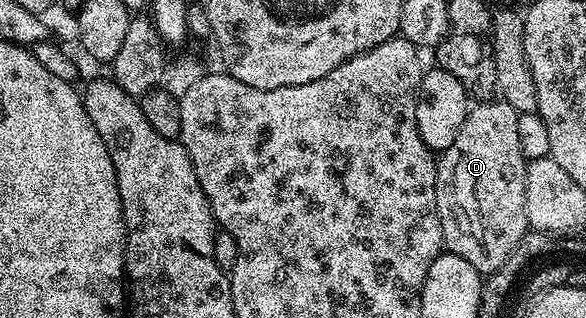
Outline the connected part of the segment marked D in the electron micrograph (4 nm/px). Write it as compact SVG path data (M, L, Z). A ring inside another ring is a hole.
M501 98L475 103L464 118L464 126L460 126L460 134L456 134L456 142L452 142L452 146L448 146L436 160L436 214L440 218L445 251L464 258L464 262L472 262L476 271L483 274L501 266L528 230L524 210L528 161L520 150L517 121L518 112Z

